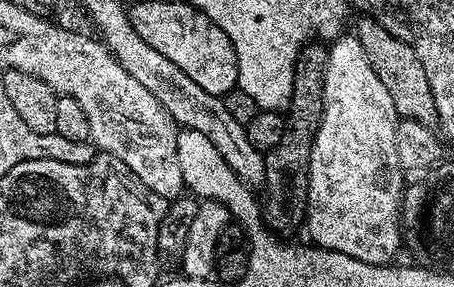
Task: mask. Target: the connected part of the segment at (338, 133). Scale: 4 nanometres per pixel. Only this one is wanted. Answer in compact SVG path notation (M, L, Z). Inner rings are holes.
M343 32L329 43L326 51L326 61L322 72L324 84L324 96L322 97L322 119L318 125L318 131L314 142L310 145L310 183L306 193L306 212L304 215L304 230L310 233L309 241L313 245L321 246L324 250L340 252L344 256L352 256L356 260L364 260L364 264L376 264L384 266L395 261L398 249L404 246L404 227L400 221L402 216L402 199L404 197L404 175L400 164L396 160L396 127L400 121L396 108L392 104L392 96L388 96L388 88L380 81L380 76L368 64L368 56L364 56L364 48L360 48L360 40L357 33Z

